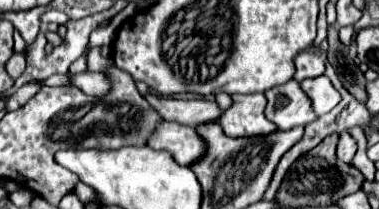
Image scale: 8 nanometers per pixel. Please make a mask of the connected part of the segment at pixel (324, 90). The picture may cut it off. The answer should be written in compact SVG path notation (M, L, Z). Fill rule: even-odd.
M321 75L321 77L313 77L313 79L303 79L301 81L301 89L307 93L307 97L311 99L313 103L313 109L315 109L315 115L325 115L327 111L331 111L341 95L339 91L331 85L329 77L327 75Z

